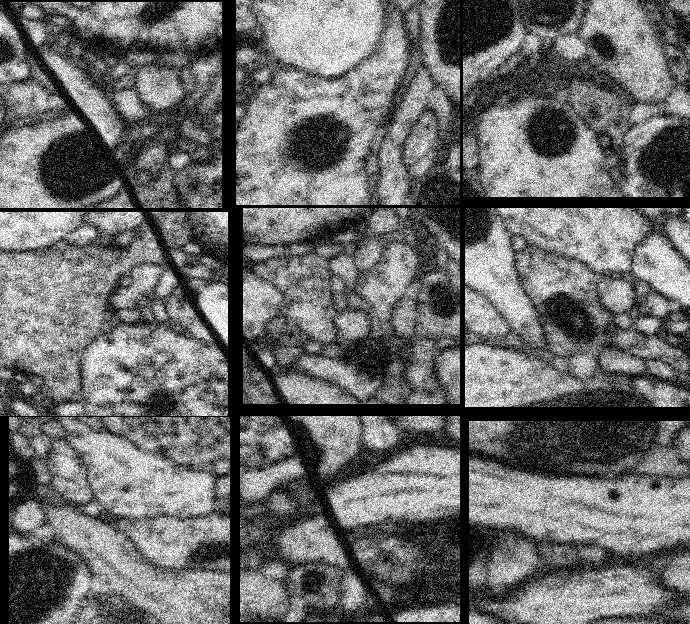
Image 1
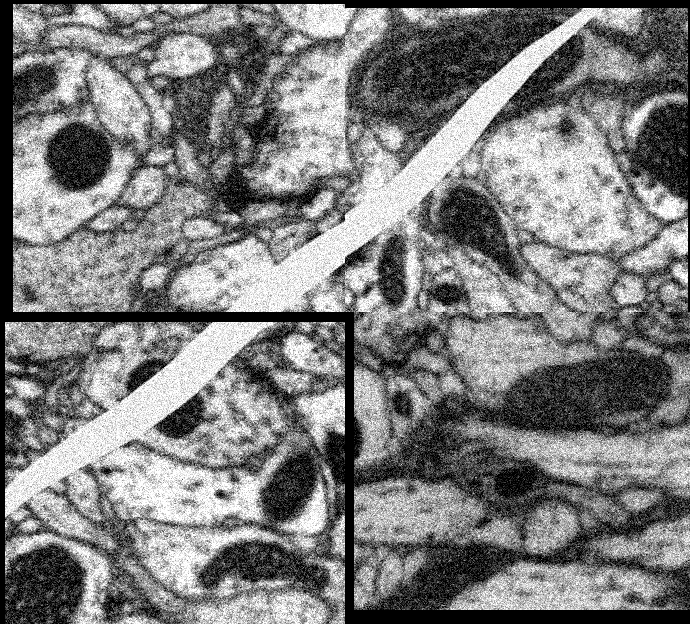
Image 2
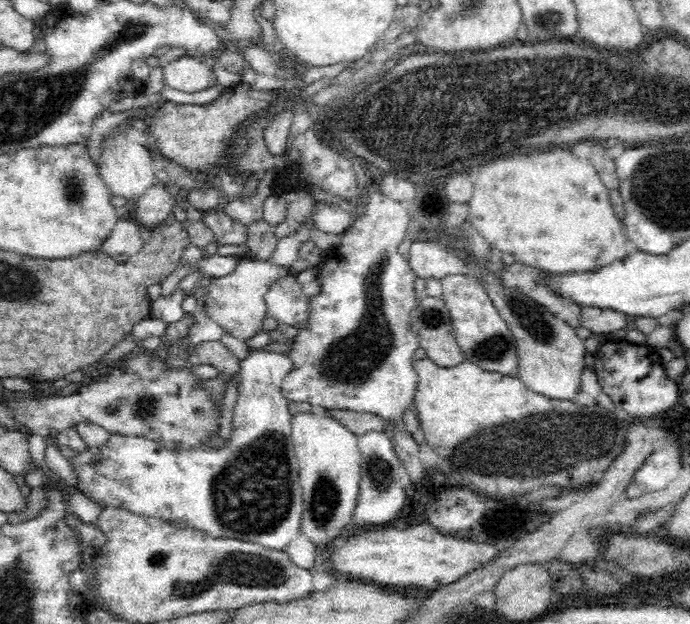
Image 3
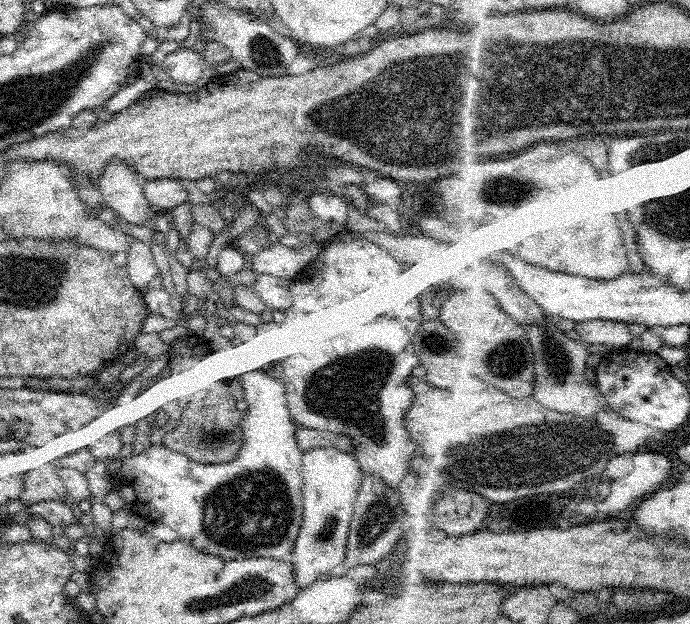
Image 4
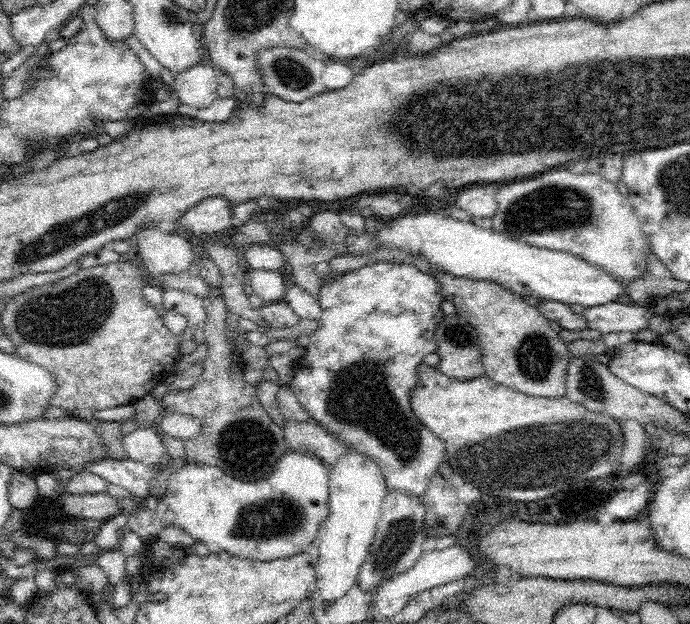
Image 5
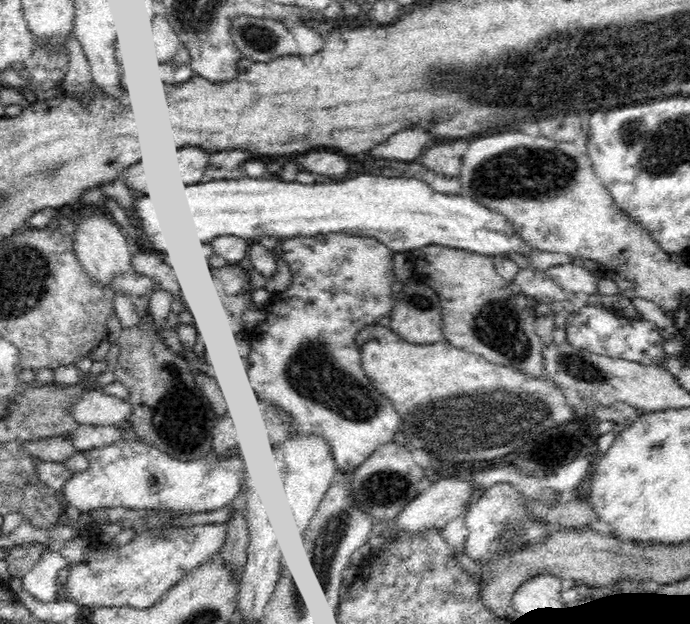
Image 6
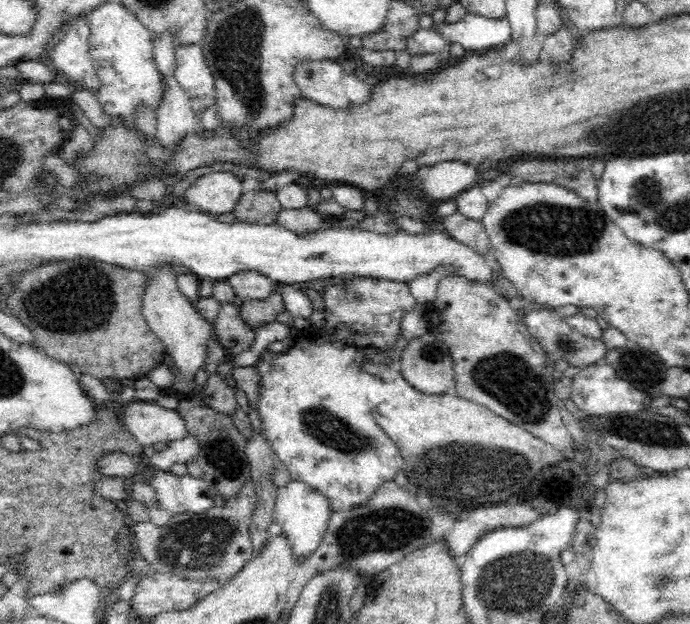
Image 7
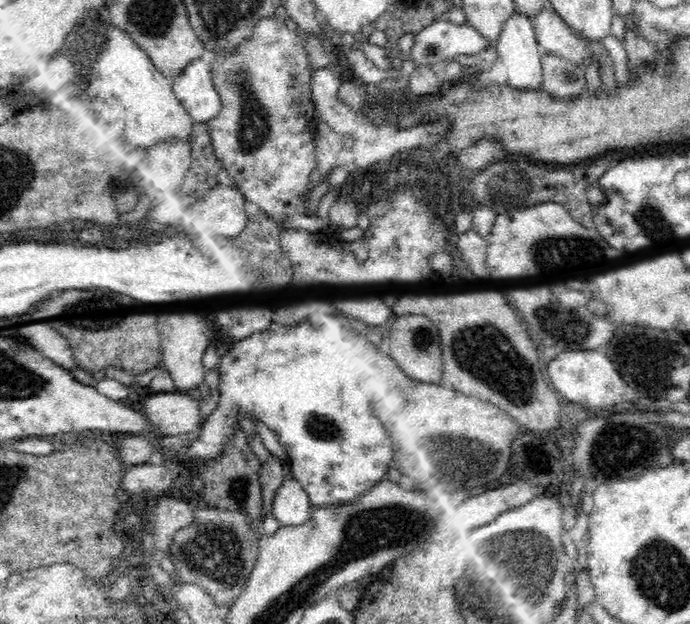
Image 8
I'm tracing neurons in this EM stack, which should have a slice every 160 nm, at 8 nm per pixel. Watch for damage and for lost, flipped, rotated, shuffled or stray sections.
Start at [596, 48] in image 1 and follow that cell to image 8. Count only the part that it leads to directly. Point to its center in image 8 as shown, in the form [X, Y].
[585, 5]

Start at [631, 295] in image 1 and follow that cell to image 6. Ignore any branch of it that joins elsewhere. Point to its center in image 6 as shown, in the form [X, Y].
[573, 279]

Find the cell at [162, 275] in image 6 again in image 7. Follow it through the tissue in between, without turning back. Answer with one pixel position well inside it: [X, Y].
[230, 329]

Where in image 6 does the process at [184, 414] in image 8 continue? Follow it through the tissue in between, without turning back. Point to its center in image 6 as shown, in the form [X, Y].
[97, 408]

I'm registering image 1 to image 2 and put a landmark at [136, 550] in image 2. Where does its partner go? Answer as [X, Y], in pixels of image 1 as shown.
[122, 546]

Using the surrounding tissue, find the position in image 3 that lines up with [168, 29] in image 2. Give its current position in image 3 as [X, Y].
[169, 55]

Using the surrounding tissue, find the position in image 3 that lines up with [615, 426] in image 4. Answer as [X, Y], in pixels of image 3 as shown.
[610, 422]

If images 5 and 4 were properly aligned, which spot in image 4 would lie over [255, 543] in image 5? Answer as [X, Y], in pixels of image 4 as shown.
[221, 542]

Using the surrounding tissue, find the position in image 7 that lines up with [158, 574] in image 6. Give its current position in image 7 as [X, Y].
[191, 592]

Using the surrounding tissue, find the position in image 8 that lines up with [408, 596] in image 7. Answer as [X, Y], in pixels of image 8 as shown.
[411, 594]

